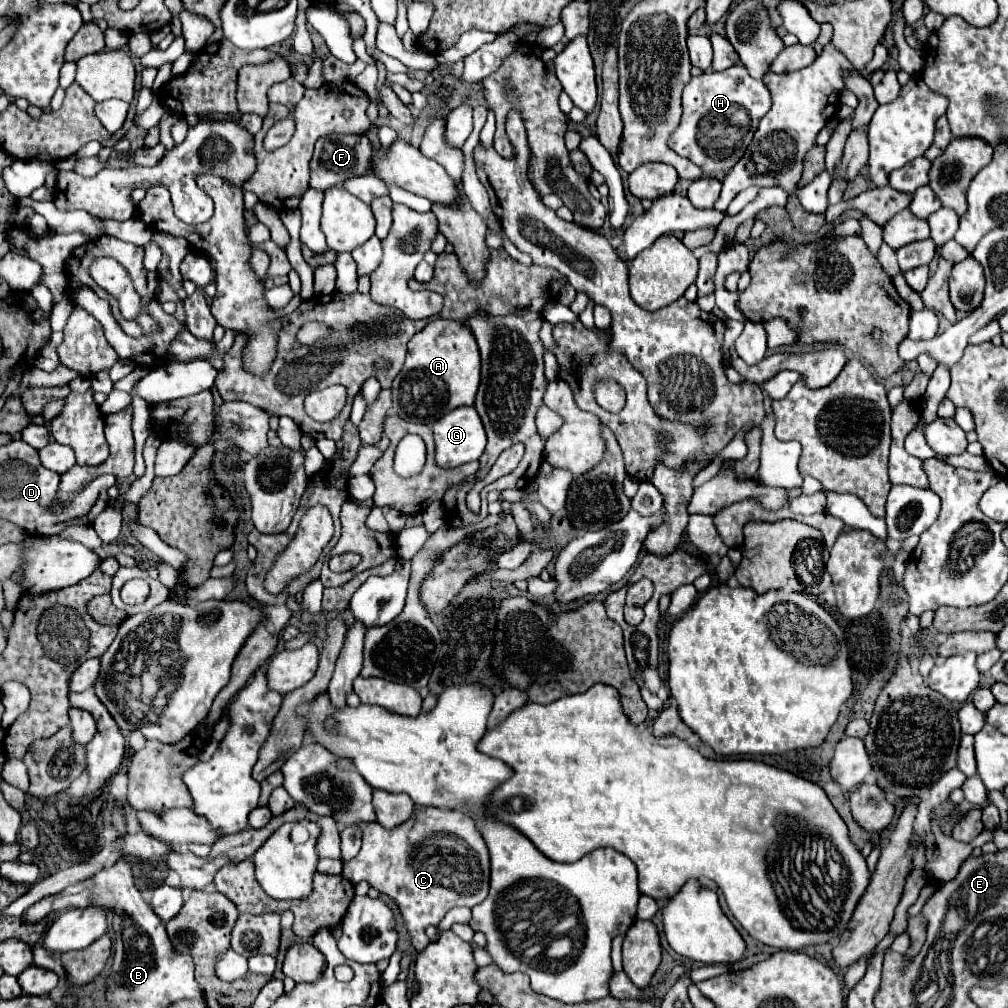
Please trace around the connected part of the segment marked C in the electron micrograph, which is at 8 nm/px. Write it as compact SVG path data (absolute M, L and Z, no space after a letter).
M415 806L413 818L405 822L405 826L385 830L377 826L377 822L369 822L361 826L361 830L363 830L361 852L357 854L357 858L345 862L343 876L351 880L353 884L367 880L375 890L391 896L397 902L417 952L421 952L429 944L429 938L425 936L427 926L437 926L445 918L445 914L455 906L473 908L487 898L489 894L489 850L471 816L459 810L449 810L449 808Z

